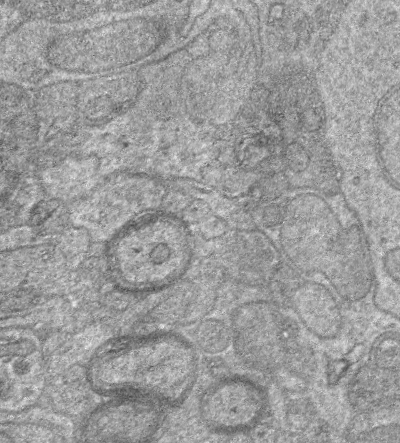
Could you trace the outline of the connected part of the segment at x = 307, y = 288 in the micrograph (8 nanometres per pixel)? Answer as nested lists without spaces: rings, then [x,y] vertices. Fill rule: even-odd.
[[[303,282],[294,295],[293,307],[304,324],[323,338],[334,337],[341,325],[341,315],[331,293],[321,284]]]

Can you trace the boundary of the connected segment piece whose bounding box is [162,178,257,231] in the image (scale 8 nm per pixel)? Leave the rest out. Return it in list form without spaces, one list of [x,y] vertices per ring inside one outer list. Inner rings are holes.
[[[173,178],[162,180],[168,190],[179,190],[189,195],[193,200],[205,202],[212,215],[222,219],[229,229],[241,231],[256,230],[251,212],[244,210],[236,201],[220,193],[203,181],[188,178]]]

